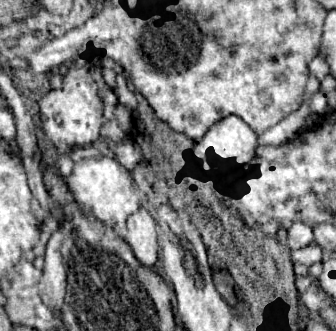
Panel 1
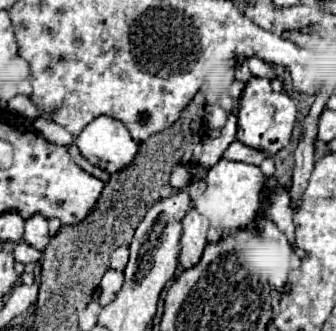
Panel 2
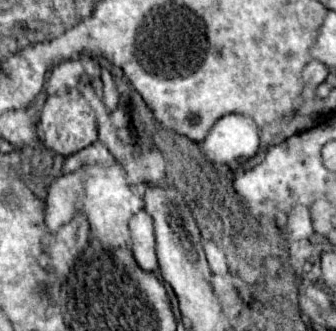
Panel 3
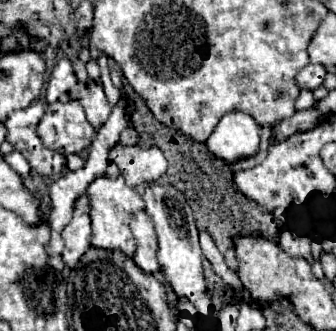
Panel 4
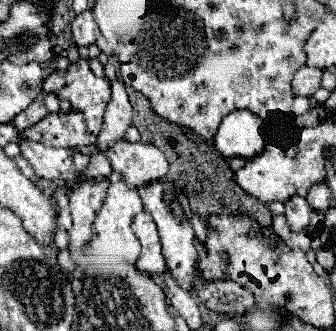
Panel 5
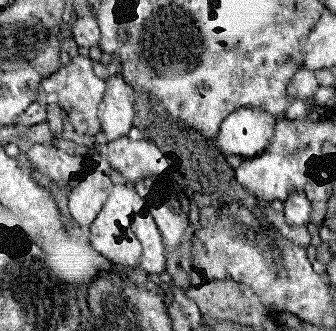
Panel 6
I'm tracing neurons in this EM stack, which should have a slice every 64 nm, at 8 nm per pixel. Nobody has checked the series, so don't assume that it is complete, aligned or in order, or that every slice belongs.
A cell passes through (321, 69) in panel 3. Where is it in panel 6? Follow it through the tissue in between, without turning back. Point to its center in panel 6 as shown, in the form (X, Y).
(303, 87)

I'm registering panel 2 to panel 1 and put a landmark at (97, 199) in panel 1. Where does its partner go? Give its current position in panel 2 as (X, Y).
(238, 199)

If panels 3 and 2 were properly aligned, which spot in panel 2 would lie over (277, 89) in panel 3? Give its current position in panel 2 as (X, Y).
(58, 89)

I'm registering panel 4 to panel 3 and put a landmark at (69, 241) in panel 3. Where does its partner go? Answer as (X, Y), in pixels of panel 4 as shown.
(69, 241)

